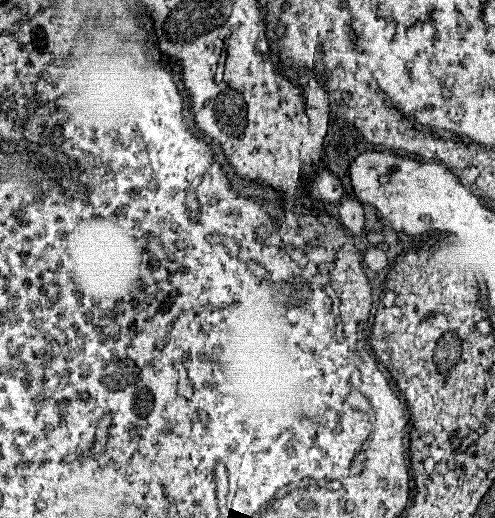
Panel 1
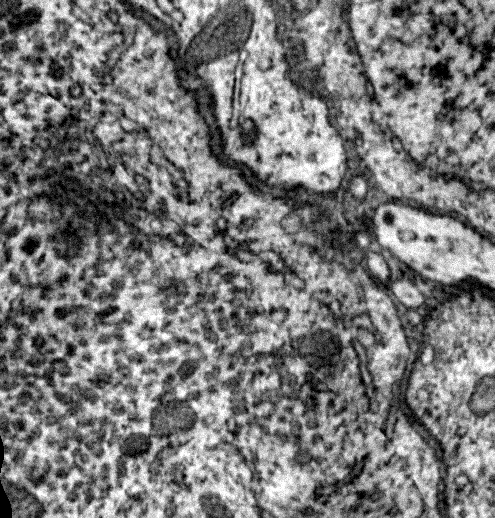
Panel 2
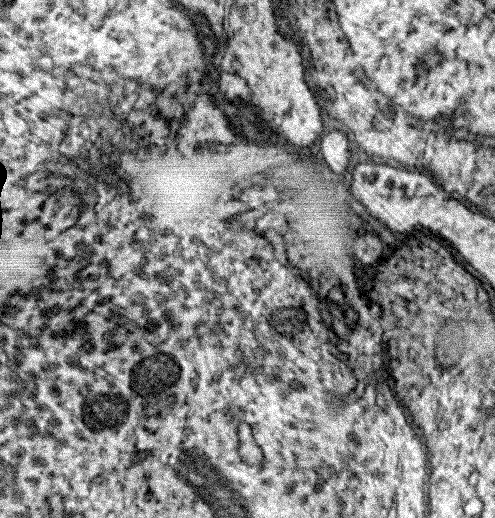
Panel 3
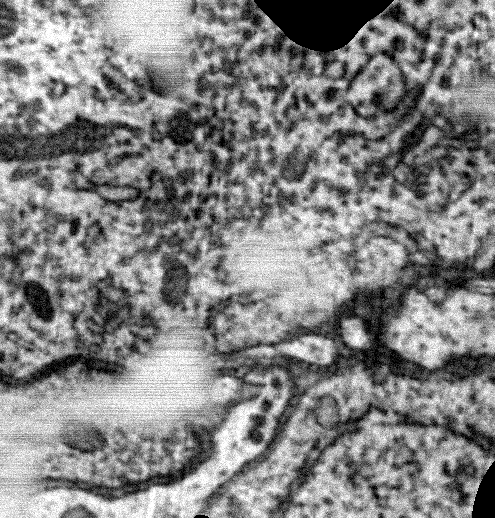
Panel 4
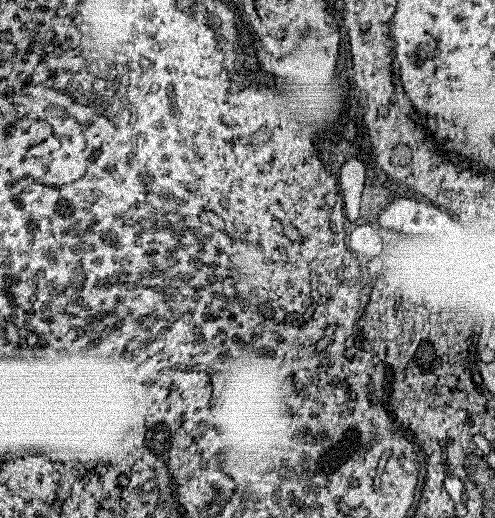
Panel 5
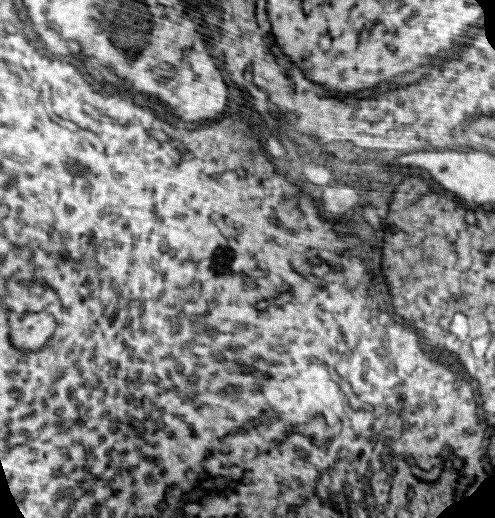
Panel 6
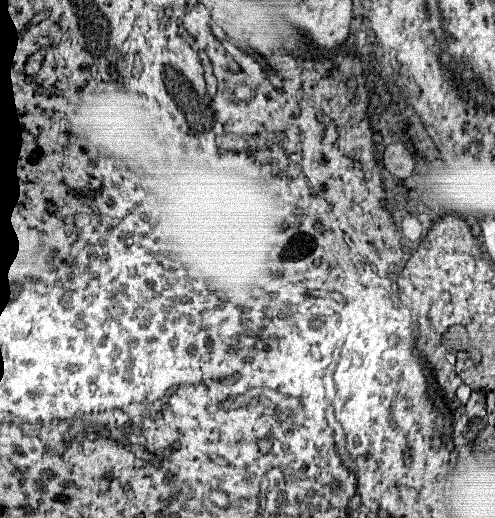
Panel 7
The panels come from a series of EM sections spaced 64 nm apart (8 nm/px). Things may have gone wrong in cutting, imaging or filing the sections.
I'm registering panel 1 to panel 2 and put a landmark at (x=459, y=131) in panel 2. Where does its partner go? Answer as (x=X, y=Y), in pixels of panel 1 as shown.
(x=451, y=81)

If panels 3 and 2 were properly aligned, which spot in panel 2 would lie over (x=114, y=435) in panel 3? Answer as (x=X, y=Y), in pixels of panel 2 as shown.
(x=137, y=466)

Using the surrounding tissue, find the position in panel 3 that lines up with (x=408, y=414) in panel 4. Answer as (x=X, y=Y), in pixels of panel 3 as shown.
(x=345, y=38)

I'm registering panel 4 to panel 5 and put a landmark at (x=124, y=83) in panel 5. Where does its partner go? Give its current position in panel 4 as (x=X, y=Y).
(x=444, y=162)

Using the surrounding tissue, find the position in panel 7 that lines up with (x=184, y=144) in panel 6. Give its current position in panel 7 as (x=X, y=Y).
(x=280, y=82)

